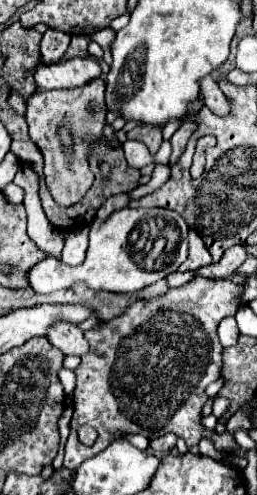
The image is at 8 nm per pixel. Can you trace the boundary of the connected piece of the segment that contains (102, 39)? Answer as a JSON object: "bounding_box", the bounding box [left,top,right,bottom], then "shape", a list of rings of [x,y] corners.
{"bounding_box":[91,29,115,65],"shape":[[[103,29],[103,31],[93,33],[91,39],[103,47],[103,51],[105,51],[105,63],[111,65],[111,43],[113,43],[113,39],[115,39],[115,31]]]}

